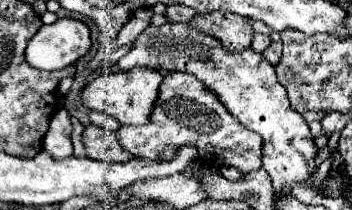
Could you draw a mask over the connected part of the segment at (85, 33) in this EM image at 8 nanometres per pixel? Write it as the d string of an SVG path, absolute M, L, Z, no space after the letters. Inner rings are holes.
M58 19L52 25L42 25L28 41L26 59L42 71L64 69L76 63L90 49L90 29L78 19Z

